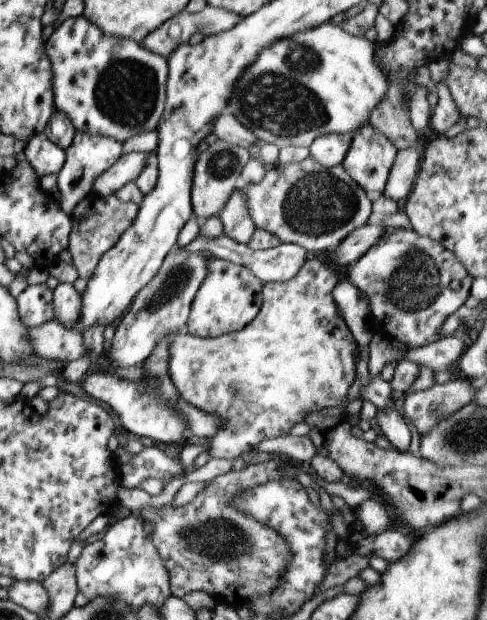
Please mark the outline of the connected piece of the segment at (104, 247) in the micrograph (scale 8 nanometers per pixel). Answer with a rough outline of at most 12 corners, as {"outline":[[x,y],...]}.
{"outline":[[90,193],[70,216],[68,250],[89,280],[132,226],[139,206]]}

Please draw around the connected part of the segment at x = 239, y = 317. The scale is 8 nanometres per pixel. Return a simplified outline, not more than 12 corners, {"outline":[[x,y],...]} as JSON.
{"outline":[[210,259],[191,302],[190,334],[242,330],[260,312],[263,282]]}

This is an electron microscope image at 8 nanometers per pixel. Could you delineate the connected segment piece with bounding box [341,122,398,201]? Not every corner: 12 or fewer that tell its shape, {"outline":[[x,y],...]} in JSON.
{"outline":[[368,122],[341,165],[374,201],[397,152]]}

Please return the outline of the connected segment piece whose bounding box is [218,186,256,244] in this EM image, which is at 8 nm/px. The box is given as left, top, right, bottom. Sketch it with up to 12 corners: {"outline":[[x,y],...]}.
{"outline":[[239,186],[218,215],[224,236],[247,244],[256,229]]}

